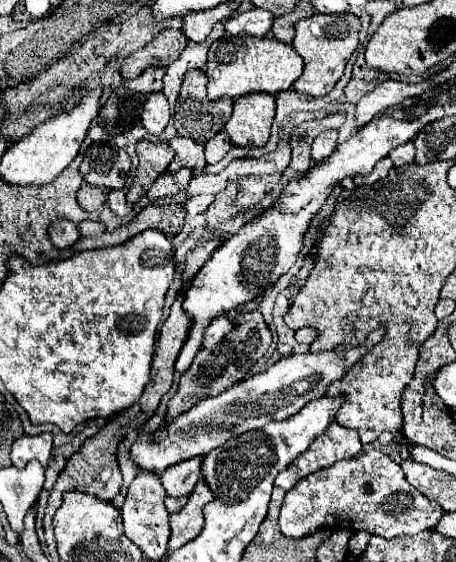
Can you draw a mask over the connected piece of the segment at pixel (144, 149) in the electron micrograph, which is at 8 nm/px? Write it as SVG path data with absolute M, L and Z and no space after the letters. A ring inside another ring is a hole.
M140 141L136 145L138 153L138 169L134 175L134 181L126 193L128 205L132 207L136 199L144 197L152 183L168 169L170 161L174 159L174 149L168 143L152 143L152 141Z

